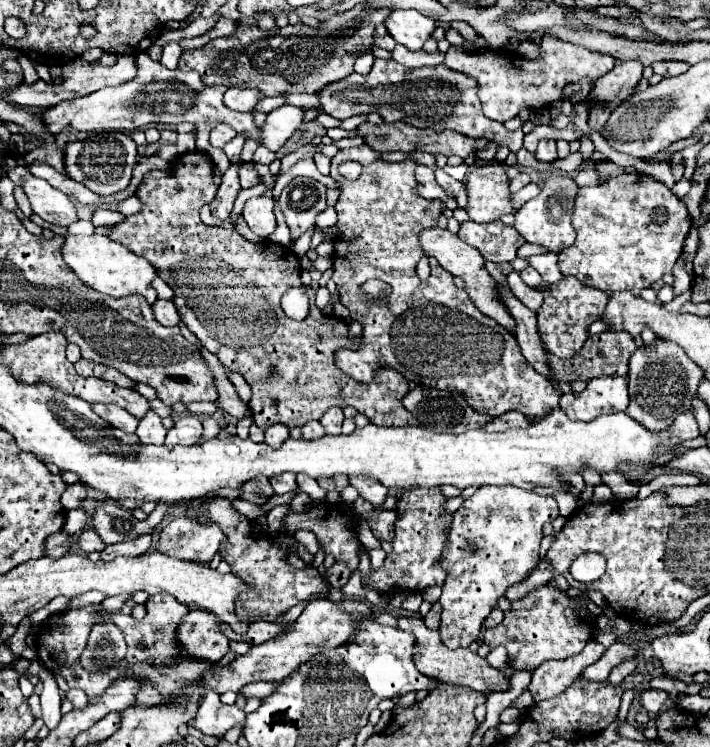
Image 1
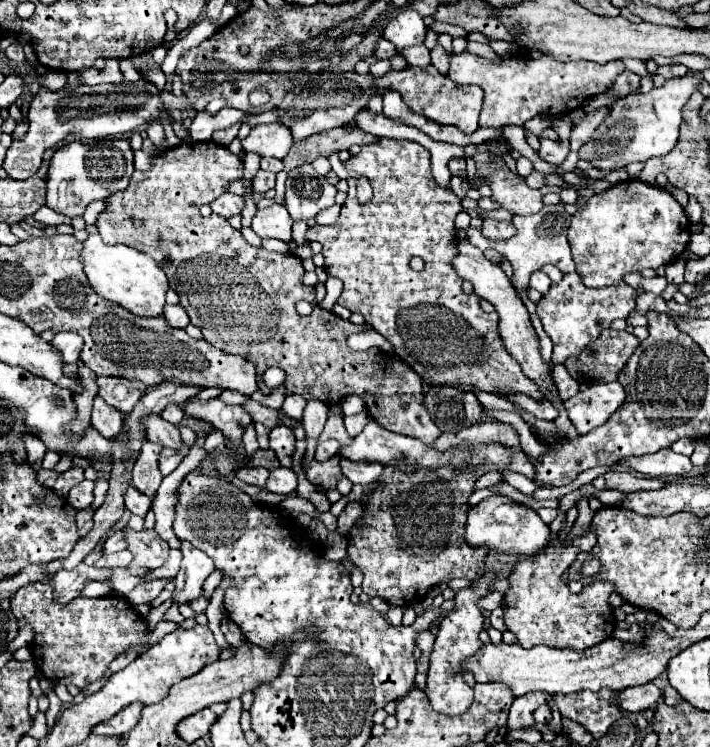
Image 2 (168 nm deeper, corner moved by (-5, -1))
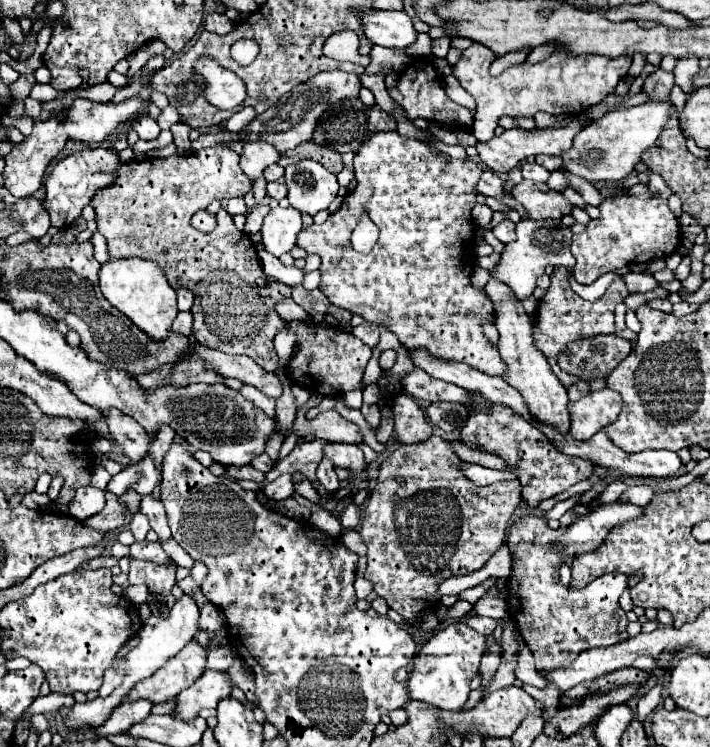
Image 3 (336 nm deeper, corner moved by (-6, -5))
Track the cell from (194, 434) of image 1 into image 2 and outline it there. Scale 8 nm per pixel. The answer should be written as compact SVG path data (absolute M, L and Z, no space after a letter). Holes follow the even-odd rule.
M183 445L181 451L173 451L173 449L161 449L161 457L159 457L159 471L163 477L167 477L179 463L181 459L187 455L189 447Z

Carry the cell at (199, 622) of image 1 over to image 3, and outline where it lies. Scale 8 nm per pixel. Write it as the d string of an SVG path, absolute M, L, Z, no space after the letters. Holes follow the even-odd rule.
M196 639L188 641L184 649L172 655L164 667L160 667L148 679L136 683L122 703L130 703L136 699L148 699L154 705L166 703L174 699L180 691L190 687L202 673L206 665L206 647L202 647Z

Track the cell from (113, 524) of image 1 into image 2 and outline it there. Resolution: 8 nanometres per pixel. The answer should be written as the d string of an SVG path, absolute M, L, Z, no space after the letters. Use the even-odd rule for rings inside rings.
M125 529L125 539L127 539L127 549L133 553L133 569L135 571L153 571L165 563L169 557L169 547L155 529L151 531L131 531Z

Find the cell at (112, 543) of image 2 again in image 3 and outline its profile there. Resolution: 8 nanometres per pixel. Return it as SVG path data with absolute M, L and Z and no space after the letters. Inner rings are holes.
M142 541L142 543L132 543L130 545L130 557L138 557L138 559L146 559L146 561L154 561L154 563L168 563L170 557L162 551L160 543L148 543L148 541Z

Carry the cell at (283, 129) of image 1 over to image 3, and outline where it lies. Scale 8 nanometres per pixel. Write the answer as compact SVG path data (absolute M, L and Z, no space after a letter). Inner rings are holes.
M244 141L244 151L240 155L240 167L242 171L250 177L262 177L262 171L272 165L278 163L280 153L272 143L264 143L264 141Z

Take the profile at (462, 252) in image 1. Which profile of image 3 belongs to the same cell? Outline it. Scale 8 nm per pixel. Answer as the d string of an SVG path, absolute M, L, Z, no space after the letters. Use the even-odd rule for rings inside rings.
M490 279L484 287L484 293L494 303L494 311L496 311L496 329L500 333L498 351L502 355L502 361L508 365L506 383L510 383L514 389L518 389L522 393L522 397L526 399L526 405L530 407L530 411L536 419L556 425L560 431L568 431L570 415L566 409L566 405L568 405L566 387L562 383L558 383L558 377L550 371L550 363L542 355L542 351L536 349L534 327L530 323L528 313L522 307L522 303L514 297L510 287L506 287L506 283L502 283L498 279Z

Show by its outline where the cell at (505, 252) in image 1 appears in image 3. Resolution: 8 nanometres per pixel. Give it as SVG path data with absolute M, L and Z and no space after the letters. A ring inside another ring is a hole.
M504 219L502 223L498 223L496 227L492 227L492 233L498 241L502 243L510 243L514 241L514 223L510 219Z

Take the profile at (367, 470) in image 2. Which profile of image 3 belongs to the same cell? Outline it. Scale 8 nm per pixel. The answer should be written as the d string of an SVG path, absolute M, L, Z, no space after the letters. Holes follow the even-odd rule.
M332 443L324 449L324 455L334 461L336 467L348 469L352 473L364 473L368 469L368 463L364 459L364 453L356 445L344 445L344 443Z

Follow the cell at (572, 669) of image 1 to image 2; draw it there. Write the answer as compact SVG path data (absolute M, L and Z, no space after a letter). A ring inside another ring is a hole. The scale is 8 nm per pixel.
M531 691L529 695L517 697L509 711L509 729L529 729L535 724L533 712L547 699L549 697L543 691Z

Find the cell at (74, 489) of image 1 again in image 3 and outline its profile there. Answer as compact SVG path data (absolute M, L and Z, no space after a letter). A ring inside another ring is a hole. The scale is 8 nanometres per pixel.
M80 487L68 505L68 511L76 519L88 519L104 509L104 491L96 487Z

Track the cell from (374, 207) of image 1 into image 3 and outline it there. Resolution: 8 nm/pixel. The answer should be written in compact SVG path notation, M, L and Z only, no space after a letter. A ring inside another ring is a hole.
M388 131L388 133L376 133L372 135L356 153L354 157L354 171L356 171L356 189L350 191L346 195L346 199L342 201L340 209L330 215L322 225L312 225L308 229L302 229L298 233L298 247L302 247L306 253L316 253L322 257L322 265L320 265L320 273L322 273L322 281L320 281L320 291L328 297L328 301L336 307L342 307L346 311L350 311L352 315L360 315L364 321L368 323L376 323L380 327L386 327L388 331L392 331L398 341L408 349L408 351L418 351L418 349L426 349L432 357L438 357L438 359L446 359L446 361L460 361L460 363L466 363L486 375L496 375L496 377L504 377L506 373L506 363L502 361L498 349L486 339L484 335L484 323L486 321L492 321L494 319L494 307L490 303L490 299L486 299L486 293L484 291L476 291L472 285L470 285L470 275L476 267L476 255L472 253L474 251L474 231L476 231L476 223L470 215L470 209L474 207L476 203L476 181L480 179L480 173L484 171L482 163L474 163L474 161L458 161L458 159L442 159L442 157L436 157L430 147L426 147L426 143L418 141L418 139L410 139L410 137L402 137L398 135L398 131ZM362 207L368 209L368 217L374 221L374 225L380 229L380 237L374 245L374 249L370 253L358 253L352 249L350 245L350 235L356 225L360 222L362 216Z

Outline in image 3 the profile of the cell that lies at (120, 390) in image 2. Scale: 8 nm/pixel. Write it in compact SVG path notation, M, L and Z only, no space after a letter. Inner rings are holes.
M112 409L106 413L104 421L106 421L110 437L116 445L114 449L118 453L124 453L134 463L138 463L140 459L144 459L148 455L150 437L144 431L144 427L136 423L136 419L132 419L130 415L124 415L120 409Z

